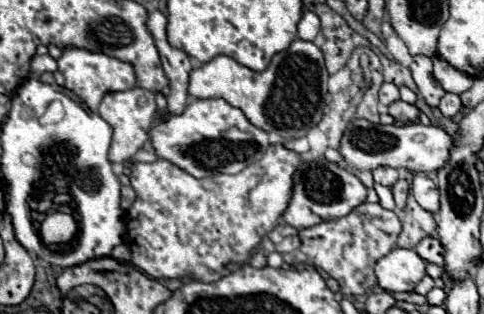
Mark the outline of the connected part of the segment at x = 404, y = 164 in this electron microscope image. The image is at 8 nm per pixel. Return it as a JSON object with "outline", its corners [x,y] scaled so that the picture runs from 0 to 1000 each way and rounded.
{"outline":[[[725,385],[717,424],[709,430],[700,487],[713,500],[713,519],[738,538],[771,545],[779,525],[795,525],[812,538],[845,538],[886,557],[915,538],[928,519],[932,481],[940,468],[944,468],[940,436],[911,404],[895,398],[878,404],[870,392],[816,404],[816,398],[771,398],[762,385]]]}

